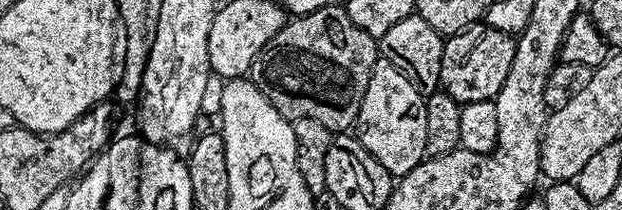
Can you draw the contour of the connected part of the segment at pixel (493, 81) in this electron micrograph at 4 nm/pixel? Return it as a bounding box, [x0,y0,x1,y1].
[441,23,516,106]

